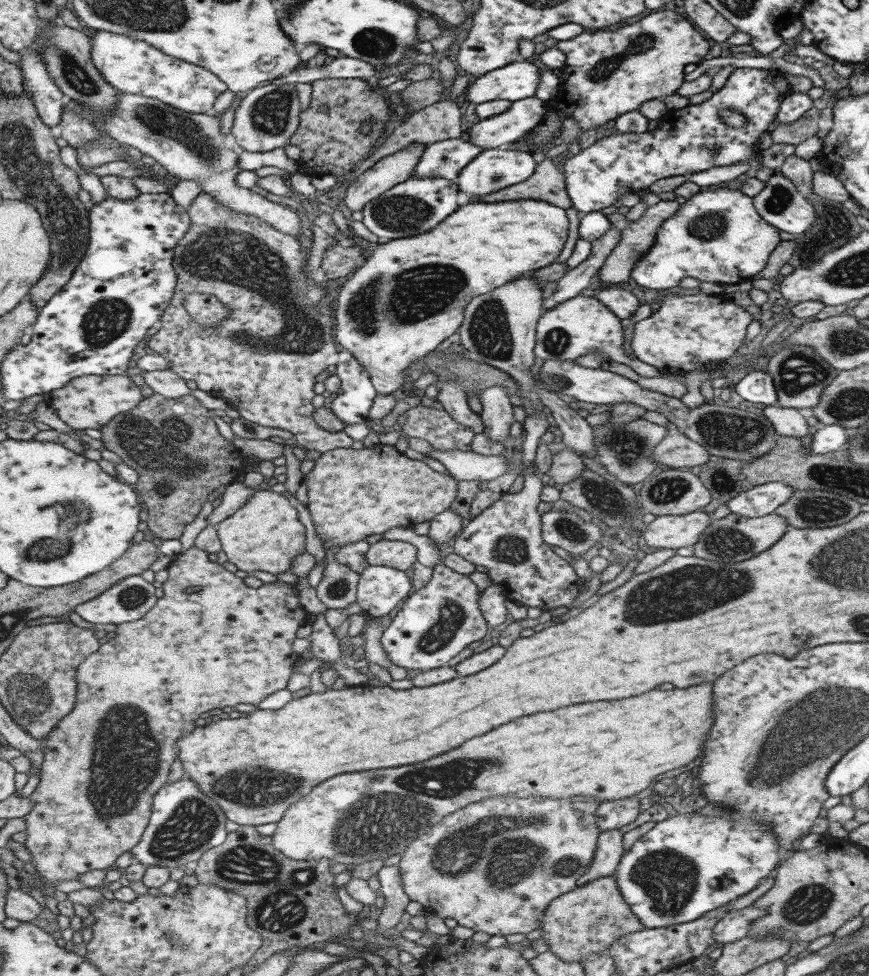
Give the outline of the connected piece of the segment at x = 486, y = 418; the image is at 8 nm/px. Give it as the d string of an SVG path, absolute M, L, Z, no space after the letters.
M488 387L480 395L482 404L481 419L484 425L484 433L492 441L504 441L510 434L510 426L515 421L513 405L506 387Z

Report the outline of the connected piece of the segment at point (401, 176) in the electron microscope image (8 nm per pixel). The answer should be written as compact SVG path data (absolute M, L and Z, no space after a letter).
M413 143L397 154L380 159L360 174L347 190L345 201L348 210L352 213L362 211L366 204L390 191L396 183L408 180L425 148L423 143Z

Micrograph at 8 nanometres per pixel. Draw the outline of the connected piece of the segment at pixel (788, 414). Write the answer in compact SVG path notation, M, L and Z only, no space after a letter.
M776 404L766 406L760 412L772 421L778 436L800 438L811 432L810 425L798 409L784 408Z

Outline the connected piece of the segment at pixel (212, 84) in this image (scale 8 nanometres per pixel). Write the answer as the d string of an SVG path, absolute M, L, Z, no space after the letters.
M97 31L92 37L92 60L96 69L118 92L153 98L190 113L210 113L216 98L226 92L226 83L203 66L165 55L138 37Z

